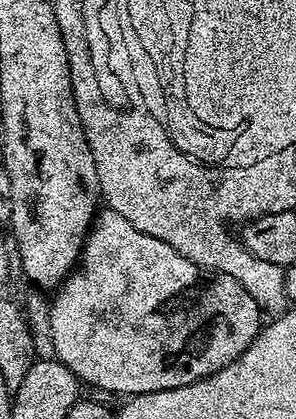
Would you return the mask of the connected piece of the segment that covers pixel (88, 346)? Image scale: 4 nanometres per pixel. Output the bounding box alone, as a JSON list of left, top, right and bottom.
[49,205,263,397]

